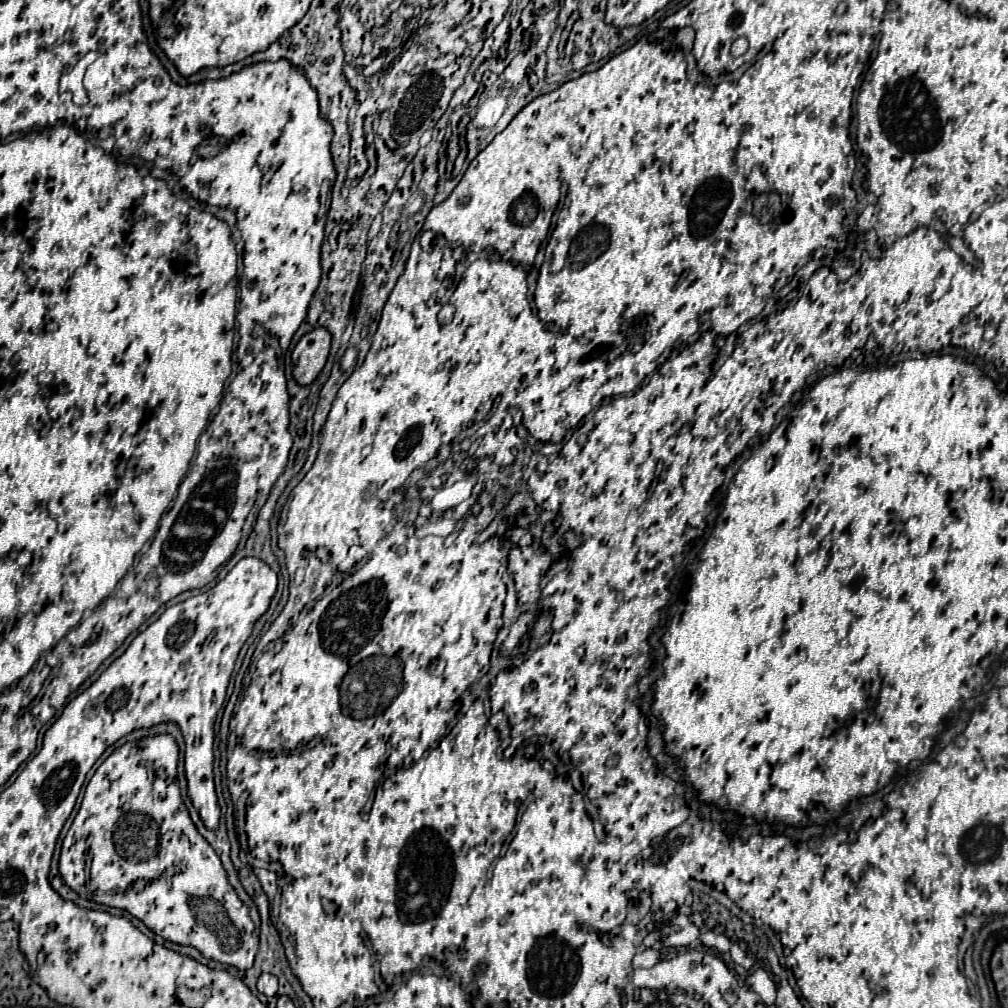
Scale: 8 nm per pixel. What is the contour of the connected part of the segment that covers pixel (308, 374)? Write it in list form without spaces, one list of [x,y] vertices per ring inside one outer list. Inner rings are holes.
[[[314,328],[304,334],[292,352],[292,374],[298,384],[312,384],[326,364],[330,352],[330,332],[326,328]]]

